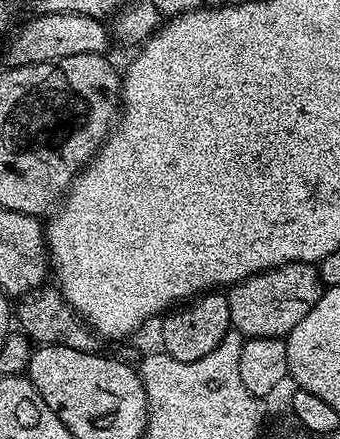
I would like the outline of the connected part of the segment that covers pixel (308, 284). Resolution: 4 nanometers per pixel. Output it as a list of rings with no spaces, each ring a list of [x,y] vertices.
[[[287,263],[262,273],[256,273],[245,281],[238,281],[228,290],[231,307],[231,326],[245,339],[250,337],[286,338],[289,332],[319,303],[323,286],[317,265]]]

